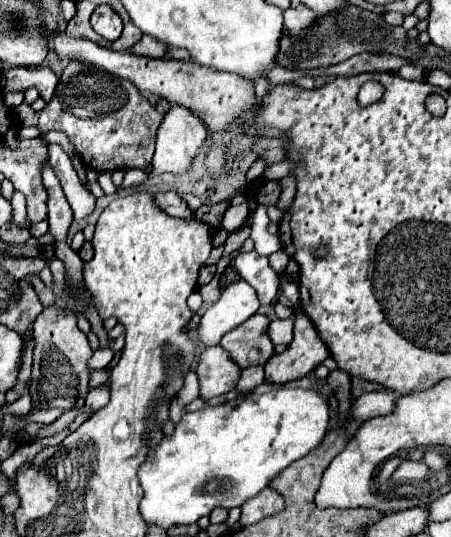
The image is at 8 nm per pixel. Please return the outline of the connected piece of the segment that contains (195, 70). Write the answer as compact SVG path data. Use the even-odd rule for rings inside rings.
M53 33L45 35L45 39L51 43L57 57L61 59L79 59L79 63L93 63L93 67L99 67L111 75L119 75L121 79L131 81L137 85L139 91L149 91L157 97L163 97L171 103L179 103L193 113L197 113L211 131L227 129L243 111L249 111L249 107L255 103L255 93L251 83L247 83L243 77L233 73L219 73L207 67L201 67L193 61L173 61L173 59L151 59L143 55L135 55L129 51L111 51L105 47L99 47L97 43L89 39L75 39L67 33Z

